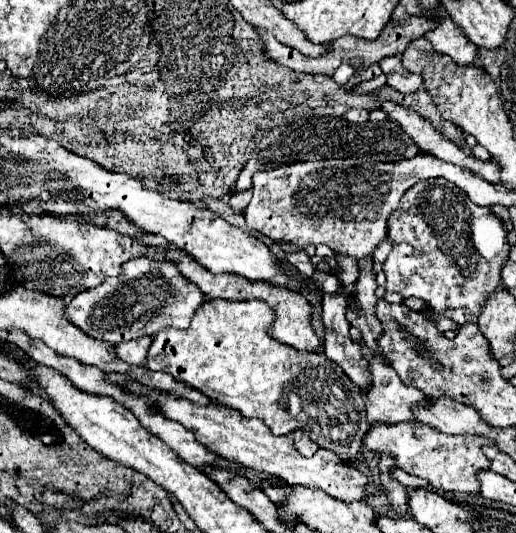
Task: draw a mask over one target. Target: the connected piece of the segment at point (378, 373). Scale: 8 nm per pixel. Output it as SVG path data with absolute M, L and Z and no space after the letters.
M358 340L358 344L362 346L362 356L368 360L368 368L372 374L372 382L370 382L368 390L364 392L368 424L400 424L400 422L414 420L412 406L414 404L428 404L428 398L422 392L418 392L416 388L402 384L402 380L398 380L398 374L394 372L394 368L388 368L386 364L382 364L382 360L378 360L372 354L372 350L366 348L364 340Z

